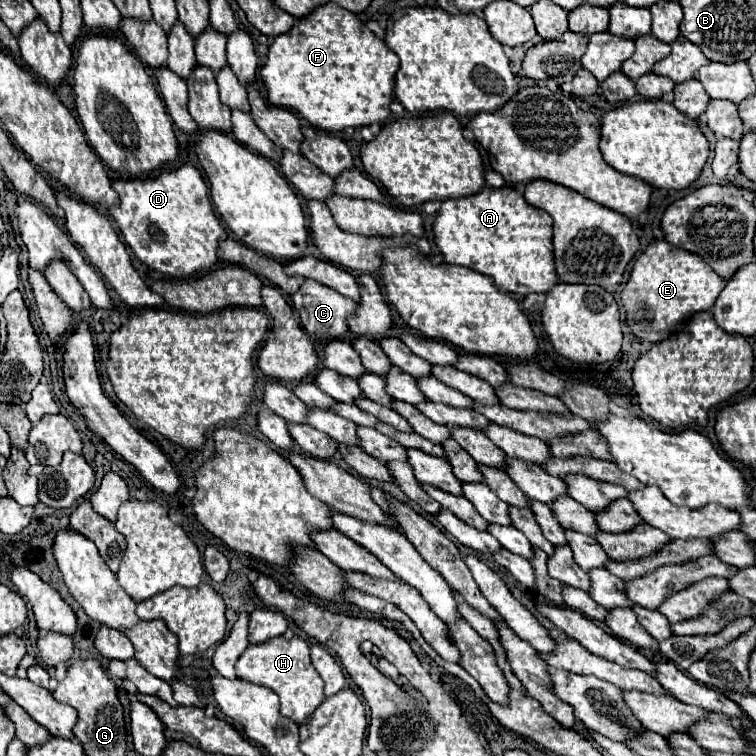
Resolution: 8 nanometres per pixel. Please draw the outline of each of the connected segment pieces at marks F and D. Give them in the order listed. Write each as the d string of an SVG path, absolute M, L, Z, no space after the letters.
M329 2L311 12L311 16L301 18L287 34L275 38L267 54L267 64L261 68L261 78L267 88L269 104L297 112L315 128L339 132L345 128L381 124L391 116L397 68L399 58L395 52L391 52L387 44L365 26L365 22L361 22L353 12Z
M193 164L159 170L159 174L145 178L119 178L113 180L113 190L119 196L119 204L111 206L109 212L143 264L175 280L211 270L217 264L217 246L219 240L227 238L227 232L215 216L209 188Z

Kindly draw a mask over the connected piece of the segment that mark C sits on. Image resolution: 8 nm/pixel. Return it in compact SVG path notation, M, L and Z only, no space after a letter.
M305 280L291 298L301 326L309 334L323 338L345 338L349 334L345 320L355 312L355 300L339 296L339 292L331 292L331 288L323 288L313 280Z

